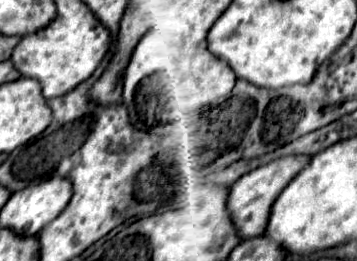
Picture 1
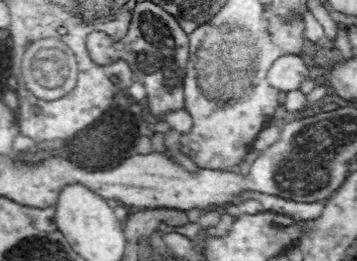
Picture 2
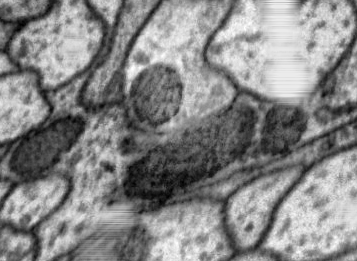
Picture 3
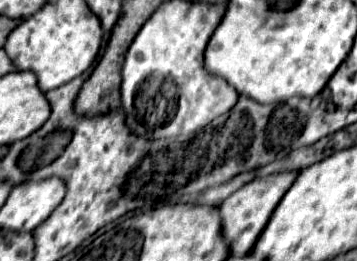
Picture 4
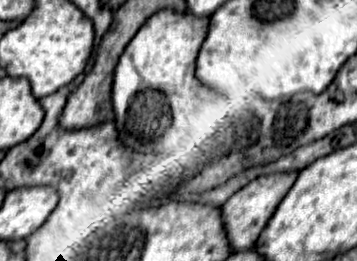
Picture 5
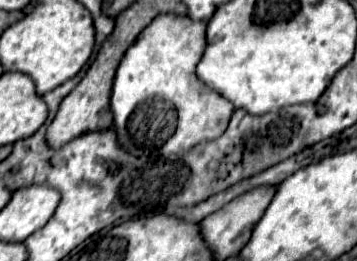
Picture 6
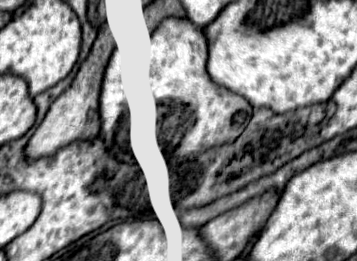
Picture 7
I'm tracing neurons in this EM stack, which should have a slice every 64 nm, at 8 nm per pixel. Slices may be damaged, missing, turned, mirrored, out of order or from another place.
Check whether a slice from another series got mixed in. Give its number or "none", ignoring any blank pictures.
2

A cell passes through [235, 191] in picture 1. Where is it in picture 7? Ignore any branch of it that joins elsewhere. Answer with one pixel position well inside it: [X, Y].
[228, 235]

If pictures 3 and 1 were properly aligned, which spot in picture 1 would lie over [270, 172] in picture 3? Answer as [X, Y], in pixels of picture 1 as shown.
[269, 164]

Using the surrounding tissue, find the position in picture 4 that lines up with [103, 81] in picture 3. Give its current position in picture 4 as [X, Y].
[103, 81]

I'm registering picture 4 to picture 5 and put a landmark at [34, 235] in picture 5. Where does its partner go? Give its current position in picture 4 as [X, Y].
[40, 229]

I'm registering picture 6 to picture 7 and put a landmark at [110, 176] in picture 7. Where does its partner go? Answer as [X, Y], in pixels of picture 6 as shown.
[120, 174]

